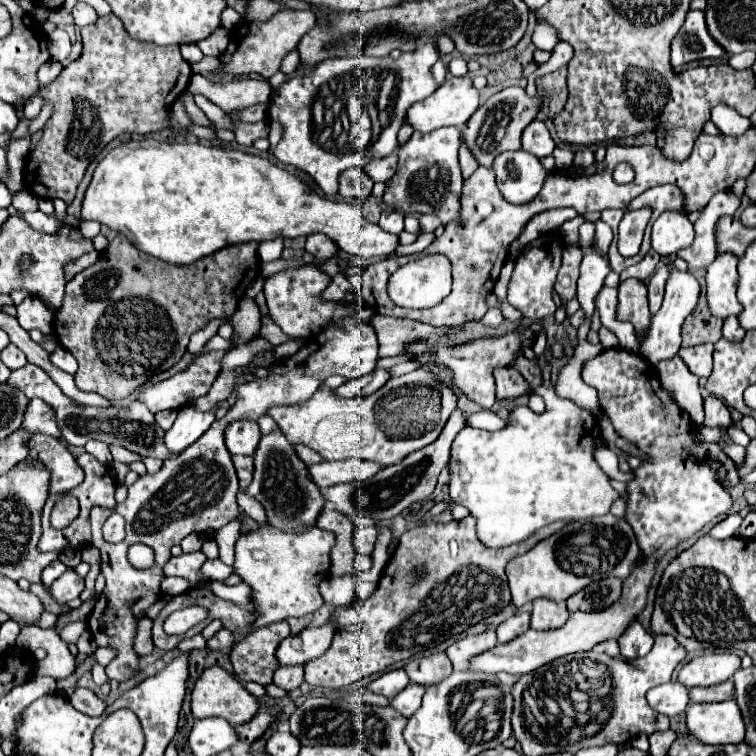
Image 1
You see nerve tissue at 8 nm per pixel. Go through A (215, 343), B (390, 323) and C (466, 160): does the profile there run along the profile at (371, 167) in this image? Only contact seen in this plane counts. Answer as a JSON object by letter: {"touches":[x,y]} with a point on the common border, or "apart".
{"A":"apart","B":"apart","C":"apart"}

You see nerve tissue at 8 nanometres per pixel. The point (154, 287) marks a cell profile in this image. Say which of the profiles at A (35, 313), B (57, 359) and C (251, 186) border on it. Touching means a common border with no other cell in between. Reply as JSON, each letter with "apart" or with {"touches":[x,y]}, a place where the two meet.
{"A":{"touches":[52,322]},"B":{"touches":[72,355]},"C":{"touches":[180,264]}}

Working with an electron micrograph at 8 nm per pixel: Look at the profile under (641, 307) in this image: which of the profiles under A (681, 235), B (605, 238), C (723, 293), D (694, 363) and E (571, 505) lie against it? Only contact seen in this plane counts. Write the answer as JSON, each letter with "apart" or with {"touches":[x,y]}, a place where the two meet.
{"A":"apart","B":"apart","C":"apart","D":"apart","E":"apart"}

